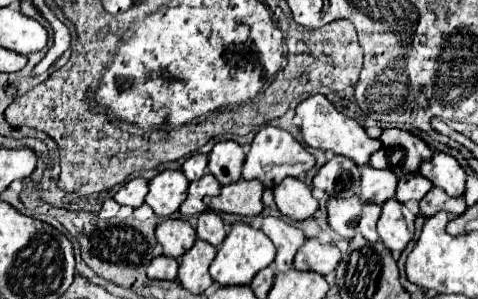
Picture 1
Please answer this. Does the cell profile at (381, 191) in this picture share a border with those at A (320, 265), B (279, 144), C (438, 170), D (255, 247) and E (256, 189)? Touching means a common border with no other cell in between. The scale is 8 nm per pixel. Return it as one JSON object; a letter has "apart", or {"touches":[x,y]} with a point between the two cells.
{"A":"apart","B":"apart","C":"apart","D":"apart","E":"apart"}

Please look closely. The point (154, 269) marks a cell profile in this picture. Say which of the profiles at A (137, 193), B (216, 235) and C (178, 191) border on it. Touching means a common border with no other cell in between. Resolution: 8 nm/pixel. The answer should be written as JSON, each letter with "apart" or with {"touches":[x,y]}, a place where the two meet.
{"A":"apart","B":"apart","C":"apart"}

